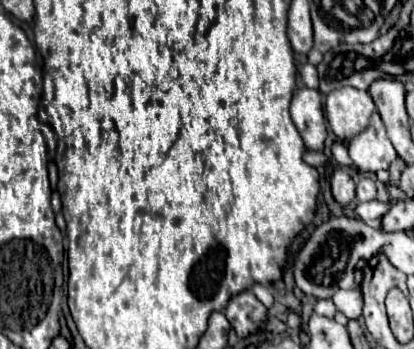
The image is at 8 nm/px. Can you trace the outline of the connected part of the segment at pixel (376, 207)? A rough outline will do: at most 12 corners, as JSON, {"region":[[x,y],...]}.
{"region":[[393,201],[359,203],[355,211],[363,221],[379,219],[391,209]]}

